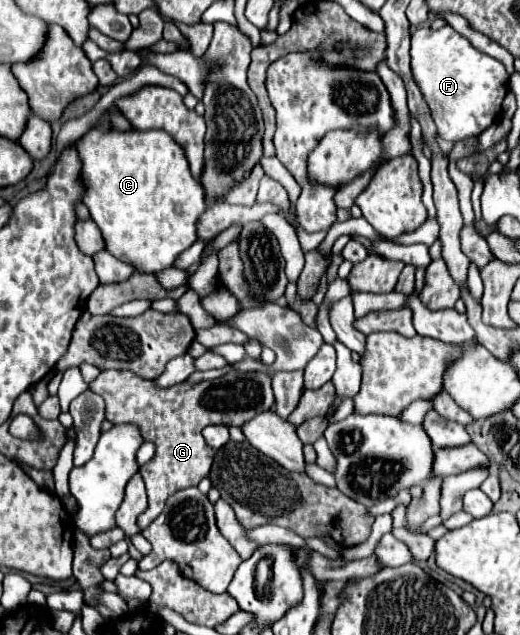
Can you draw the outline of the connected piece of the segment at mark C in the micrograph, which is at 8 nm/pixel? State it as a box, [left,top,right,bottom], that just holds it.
[76,129,208,273]

